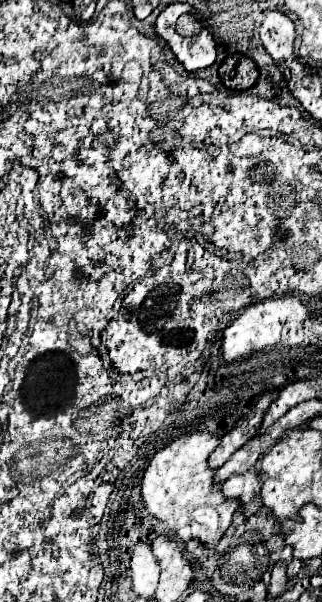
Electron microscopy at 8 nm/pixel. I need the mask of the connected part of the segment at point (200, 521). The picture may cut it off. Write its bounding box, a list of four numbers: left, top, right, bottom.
[140,433,238,549]

